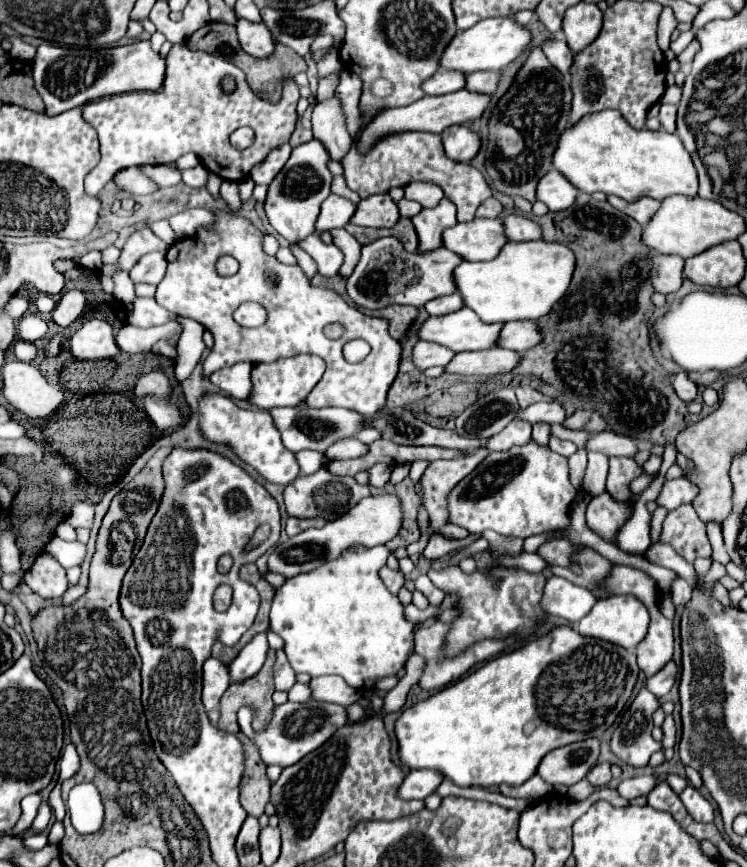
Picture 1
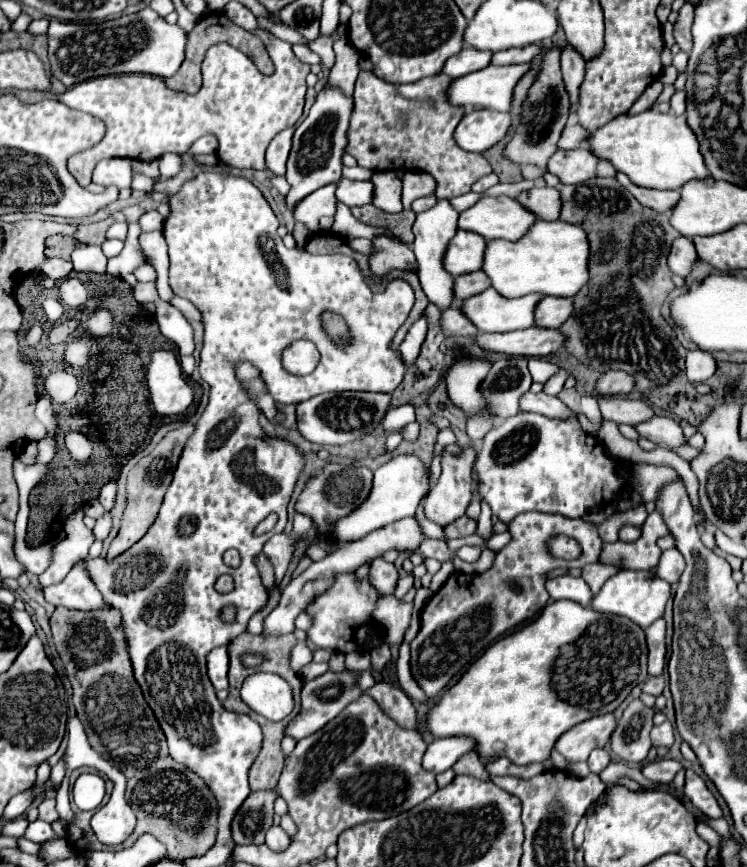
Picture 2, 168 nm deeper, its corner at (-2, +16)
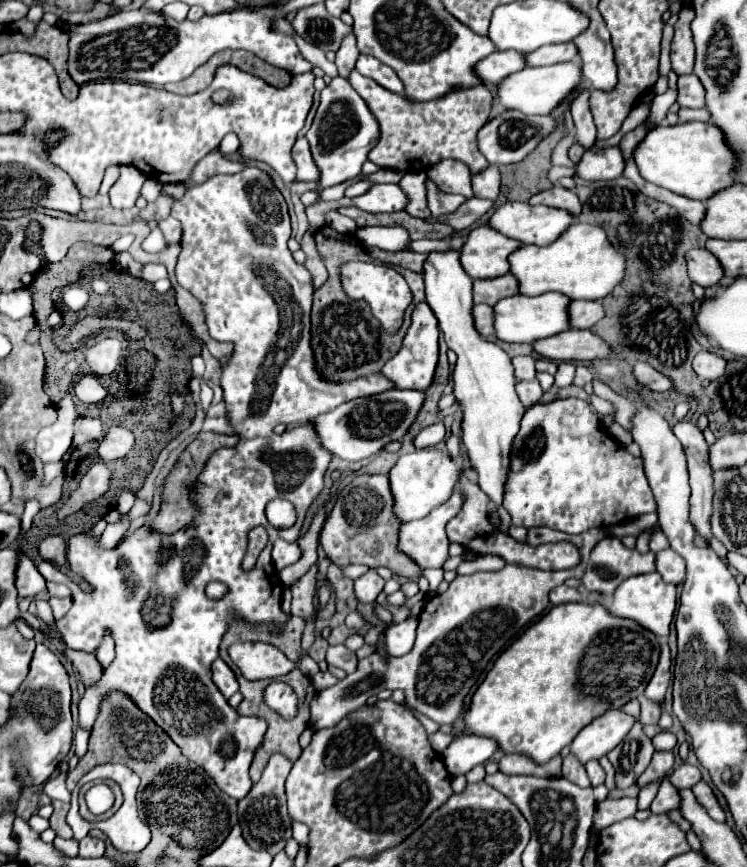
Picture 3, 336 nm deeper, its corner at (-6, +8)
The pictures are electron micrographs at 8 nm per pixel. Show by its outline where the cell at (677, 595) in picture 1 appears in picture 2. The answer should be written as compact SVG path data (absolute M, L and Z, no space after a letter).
M670 548L670 550L664 550L662 556L660 556L660 562L658 562L658 568L656 568L656 574L670 582L670 584L676 584L680 580L680 574L684 572L684 556L680 556L680 552L676 548Z

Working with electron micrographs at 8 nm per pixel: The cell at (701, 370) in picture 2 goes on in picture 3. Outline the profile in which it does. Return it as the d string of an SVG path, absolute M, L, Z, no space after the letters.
M702 350L702 352L696 354L692 366L694 366L694 372L698 374L700 380L714 382L714 380L718 380L724 374L726 360L720 358L720 356L716 356L716 354L712 354L712 352Z

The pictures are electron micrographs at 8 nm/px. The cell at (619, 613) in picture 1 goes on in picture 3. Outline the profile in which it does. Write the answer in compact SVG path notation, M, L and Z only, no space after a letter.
M658 572L626 578L626 580L616 588L608 610L610 610L614 616L636 620L640 626L648 628L648 630L654 632L658 638L666 638L666 636L668 636L670 622L672 622L672 616L674 616L674 610L676 610L676 586L674 586L674 584L666 584L666 582L658 576Z

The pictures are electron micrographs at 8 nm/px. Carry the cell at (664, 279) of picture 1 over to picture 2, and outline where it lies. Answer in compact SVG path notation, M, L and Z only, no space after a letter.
M682 236L682 238L674 240L672 252L668 256L668 266L672 268L672 272L678 276L688 276L696 262L698 262L698 254L696 254L696 248L690 238Z

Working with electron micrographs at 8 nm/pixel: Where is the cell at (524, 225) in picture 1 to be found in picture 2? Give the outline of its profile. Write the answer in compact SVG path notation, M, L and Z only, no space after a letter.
M542 186L542 188L532 188L526 192L518 194L520 204L532 208L532 212L536 212L536 216L540 216L542 220L554 220L560 216L560 208L562 208L562 200L560 200L560 192L556 188L550 186Z

